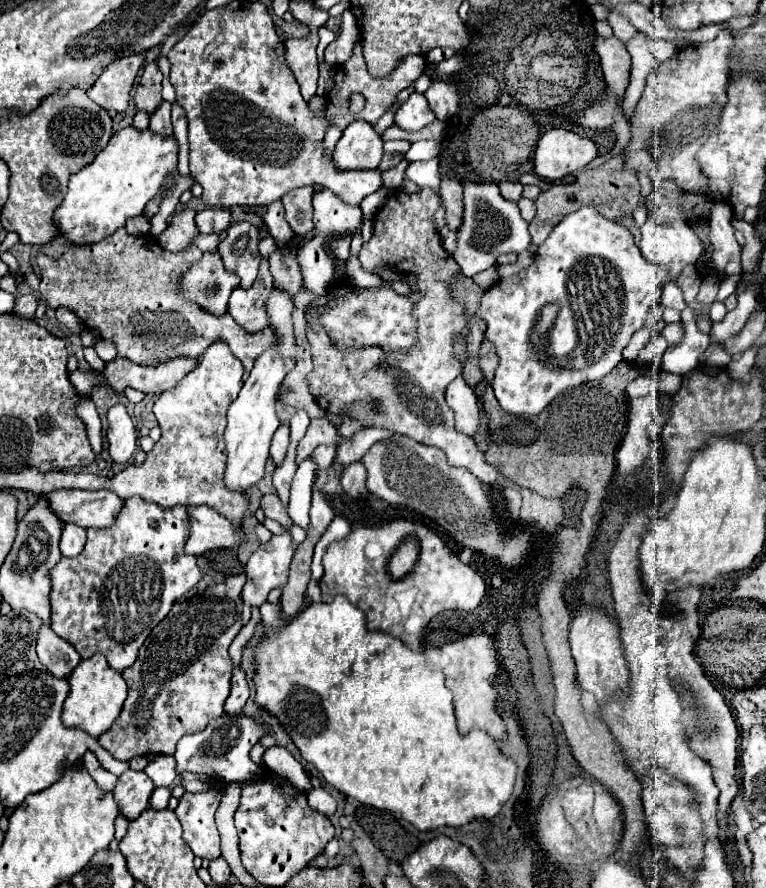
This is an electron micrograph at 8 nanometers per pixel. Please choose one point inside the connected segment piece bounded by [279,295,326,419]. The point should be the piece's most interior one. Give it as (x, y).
(294, 391)

